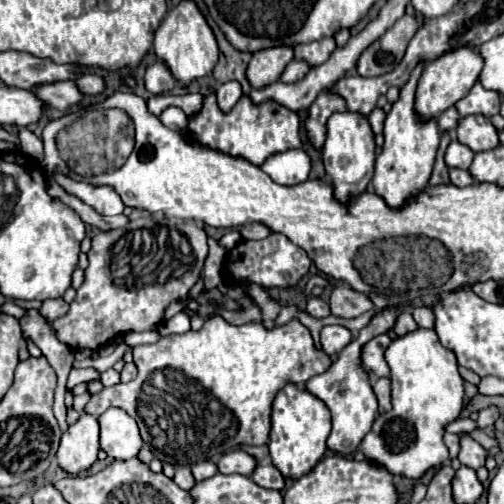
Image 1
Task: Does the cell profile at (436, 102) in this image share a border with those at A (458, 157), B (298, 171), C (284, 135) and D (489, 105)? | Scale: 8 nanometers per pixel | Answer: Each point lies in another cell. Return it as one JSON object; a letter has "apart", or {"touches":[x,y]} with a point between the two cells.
{"A":"apart","B":"apart","C":"apart","D":{"touches":[467,93]}}

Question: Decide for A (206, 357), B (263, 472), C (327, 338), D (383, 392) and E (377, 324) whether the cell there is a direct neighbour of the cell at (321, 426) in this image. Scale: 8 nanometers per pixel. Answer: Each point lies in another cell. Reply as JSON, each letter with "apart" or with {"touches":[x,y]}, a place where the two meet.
{"A":{"touches":[273,400]},"B":{"touches":[278,470]},"C":"apart","D":"apart","E":{"touches":[326,406]}}

